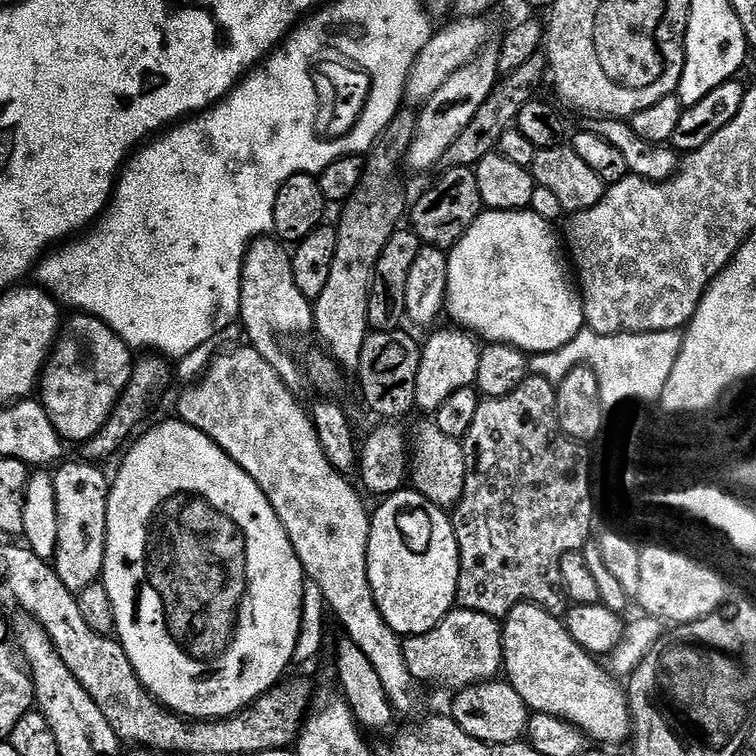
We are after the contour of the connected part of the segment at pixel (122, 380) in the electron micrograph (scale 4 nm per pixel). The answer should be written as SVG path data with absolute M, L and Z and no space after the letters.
M72 315L76 316L69 320L67 317L58 347L47 365L46 375L38 388L38 399L50 422L54 422L54 430L58 430L61 440L83 442L94 438L116 409L116 403L132 377L134 352L97 316Z

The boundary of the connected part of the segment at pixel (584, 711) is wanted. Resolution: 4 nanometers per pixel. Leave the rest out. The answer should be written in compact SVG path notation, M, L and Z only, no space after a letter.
M519 604L514 606L503 617L502 631L504 633L504 667L503 675L507 683L522 698L522 702L533 713L554 714L575 728L580 729L589 741L600 746L620 744L629 739L632 734L632 712L628 709L628 697L625 689L615 684L617 681L605 669L600 669L601 661L578 646L569 634L565 621L559 616L551 616L545 608L537 604Z

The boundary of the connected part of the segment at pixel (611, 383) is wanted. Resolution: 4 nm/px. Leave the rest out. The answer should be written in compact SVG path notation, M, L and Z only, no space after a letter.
M585 328L580 331L566 346L557 351L535 353L529 359L529 371L533 375L546 377L548 380L558 382L570 372L579 367L588 367L594 370L598 384L602 384L604 402L616 404L626 396L654 396L660 392L668 370L674 366L677 356L681 352L681 342L674 334L660 334L660 336L644 336L641 332L620 332L618 335L600 335L592 329Z

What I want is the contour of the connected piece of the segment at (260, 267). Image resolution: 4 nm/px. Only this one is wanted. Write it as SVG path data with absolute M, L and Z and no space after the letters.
M257 238L248 246L240 283L240 320L250 347L274 366L290 391L299 393L300 387L305 387L306 372L292 353L292 343L313 331L314 304L298 290L289 249L275 238Z

